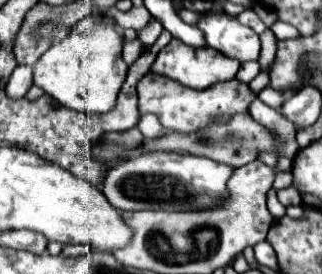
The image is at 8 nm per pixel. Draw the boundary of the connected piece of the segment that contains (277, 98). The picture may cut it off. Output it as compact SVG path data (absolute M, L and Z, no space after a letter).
M265 87L265 89L259 93L259 99L261 99L265 105L273 107L273 109L279 109L279 105L285 101L285 97L287 97L287 95L283 95L283 93L279 93L279 91L271 89L271 87Z

